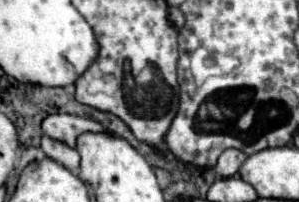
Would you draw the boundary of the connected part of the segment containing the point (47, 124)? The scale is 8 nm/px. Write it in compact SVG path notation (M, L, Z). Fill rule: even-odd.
M49 115L43 119L41 127L47 137L71 147L75 147L75 141L81 133L109 133L101 123L77 115Z

